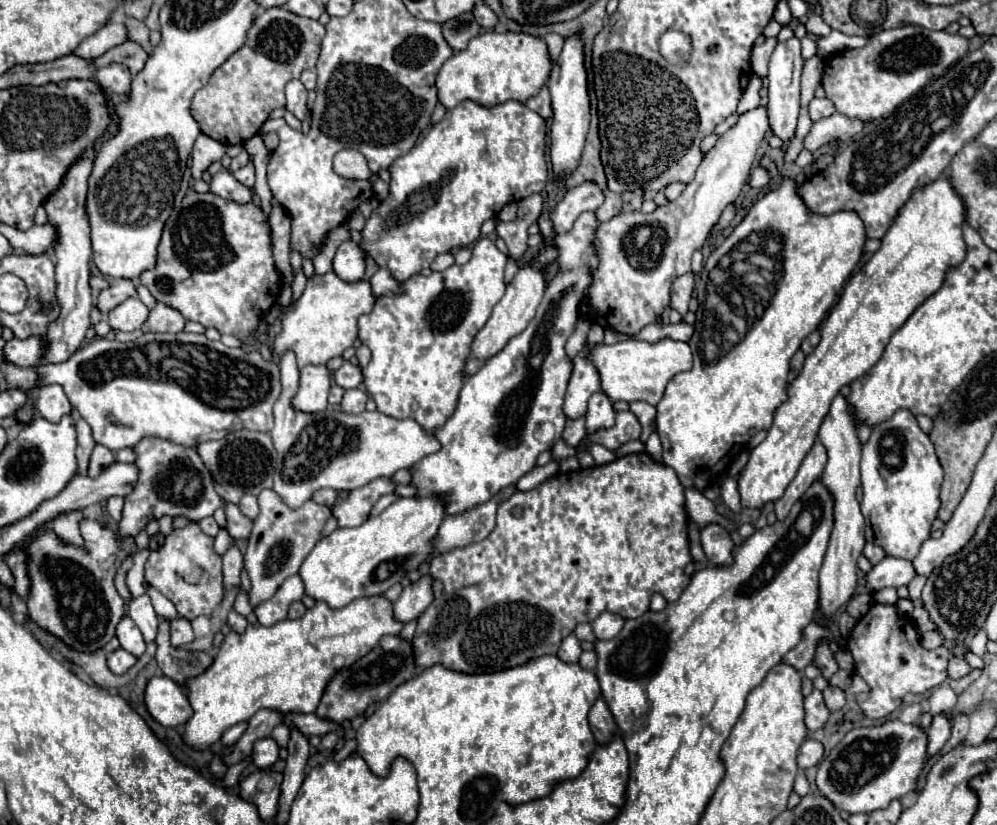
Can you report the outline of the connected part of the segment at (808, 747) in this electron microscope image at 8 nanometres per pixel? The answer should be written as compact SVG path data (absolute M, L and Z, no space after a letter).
M806 739L798 751L798 767L808 769L808 767L818 765L822 759L822 753L824 753L822 743L818 743L814 739Z

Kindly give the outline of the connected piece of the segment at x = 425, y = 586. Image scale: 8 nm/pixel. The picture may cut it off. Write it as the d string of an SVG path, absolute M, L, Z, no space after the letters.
M424 575L420 581L404 587L402 595L394 603L394 619L400 623L410 623L426 611L426 607L432 603L432 577Z

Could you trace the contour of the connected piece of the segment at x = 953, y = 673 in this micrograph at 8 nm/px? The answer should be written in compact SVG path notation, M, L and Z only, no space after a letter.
M950 657L950 663L948 663L948 677L950 679L960 679L960 677L964 677L964 675L968 675L972 671L972 667L964 661L964 659L960 659L960 657Z

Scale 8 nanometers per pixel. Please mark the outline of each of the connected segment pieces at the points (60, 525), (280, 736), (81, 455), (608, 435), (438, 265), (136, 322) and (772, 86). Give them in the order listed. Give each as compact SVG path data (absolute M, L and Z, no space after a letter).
M62 515L62 519L50 523L50 529L58 531L66 543L82 543L82 537L78 535L78 519L82 519L82 515Z
M280 724L274 728L270 737L280 748L285 748L290 740L290 729L287 725Z
M80 417L76 419L76 431L78 431L78 451L76 451L76 457L78 457L78 471L82 471L82 475L86 475L88 471L88 459L90 459L90 453L94 449L94 439L92 439L92 431L90 431L90 425Z
M620 411L620 413L616 413L616 425L614 427L596 431L594 435L588 435L586 441L600 443L606 449L614 451L614 449L618 449L620 445L624 445L628 441L640 439L640 433L642 433L642 425L640 425L638 417L630 411Z
M442 253L442 255L438 255L438 257L434 259L434 263L430 265L430 269L432 269L432 271L444 271L444 269L450 267L450 265L454 265L454 257L452 257L450 253Z
M130 297L108 313L108 323L112 329L118 331L134 331L144 325L146 317L148 317L148 307L138 297Z
M792 37L788 41L780 41L770 57L770 73L768 73L768 119L772 131L780 139L794 137L798 111L800 111L800 73L802 73L802 57L800 57L800 39Z

